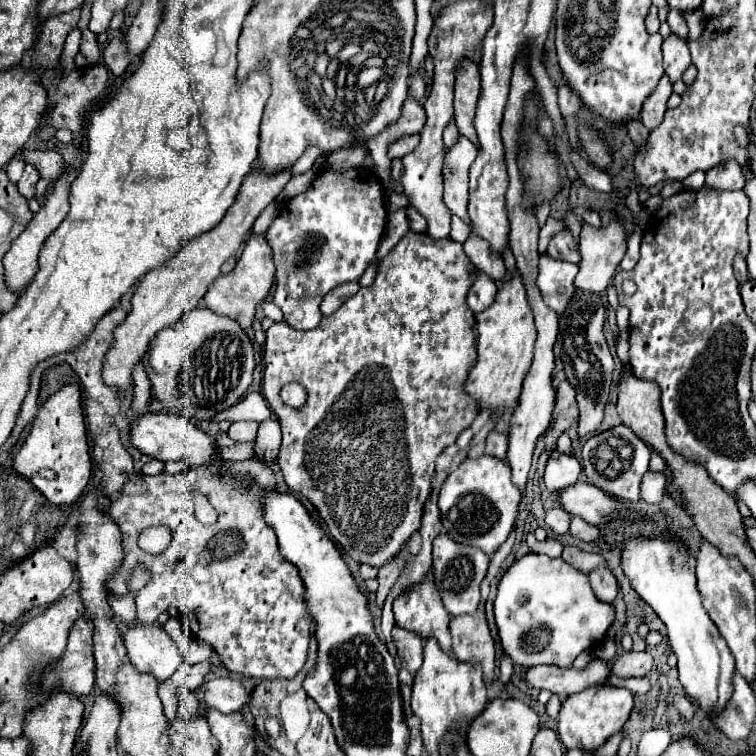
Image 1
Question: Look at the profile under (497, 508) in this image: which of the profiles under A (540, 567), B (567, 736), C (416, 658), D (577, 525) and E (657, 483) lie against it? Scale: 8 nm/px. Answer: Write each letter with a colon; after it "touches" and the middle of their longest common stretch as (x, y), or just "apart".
A: apart
B: apart
C: apart
D: apart
E: apart

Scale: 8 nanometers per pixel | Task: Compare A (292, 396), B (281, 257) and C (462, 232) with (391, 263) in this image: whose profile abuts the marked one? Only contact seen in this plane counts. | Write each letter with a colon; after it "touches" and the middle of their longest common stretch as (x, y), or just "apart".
A: touches (288, 403)
B: touches (299, 329)
C: touches (455, 241)

